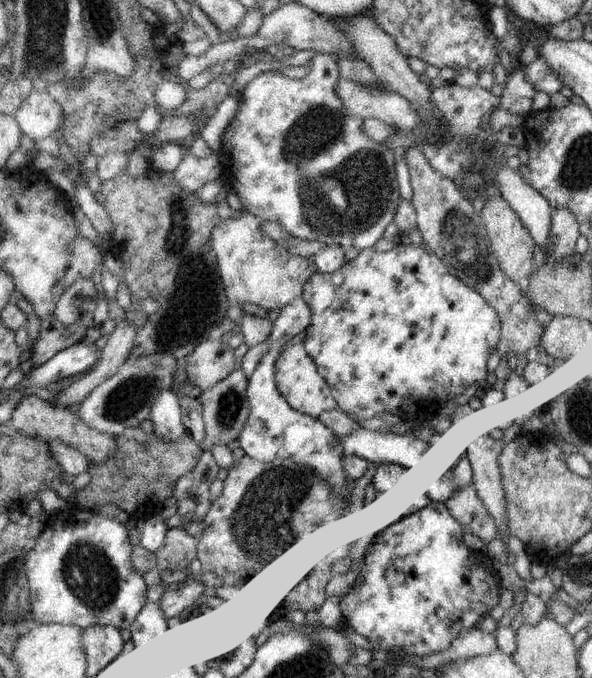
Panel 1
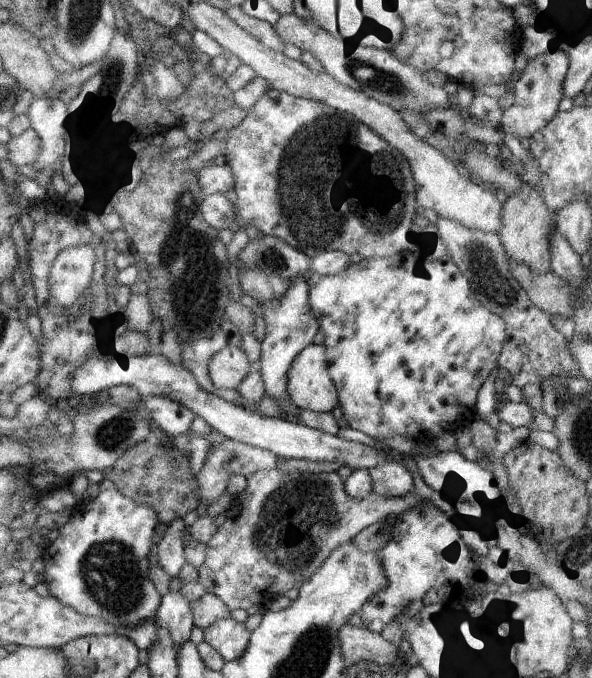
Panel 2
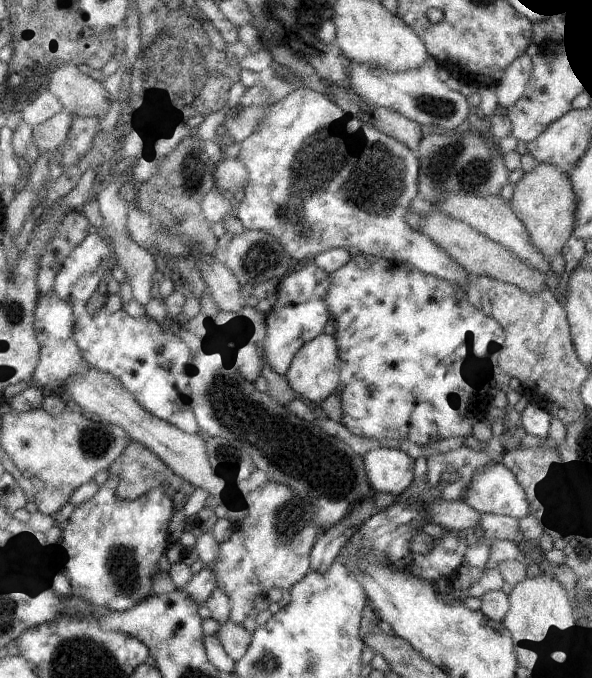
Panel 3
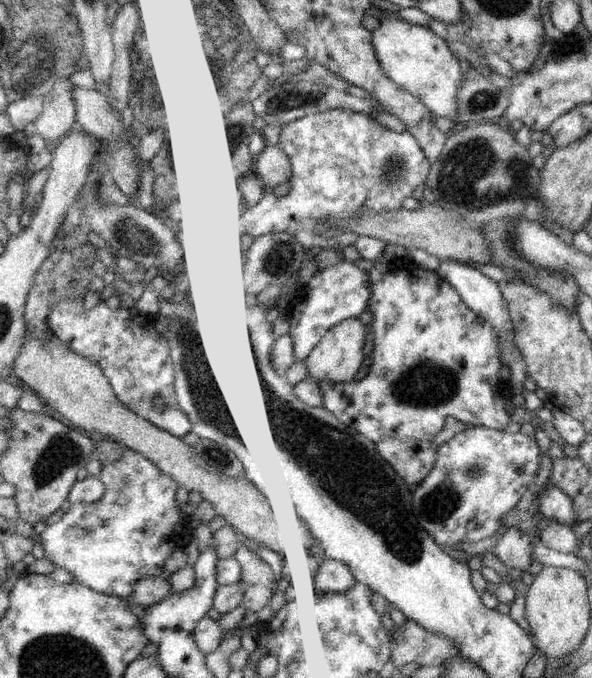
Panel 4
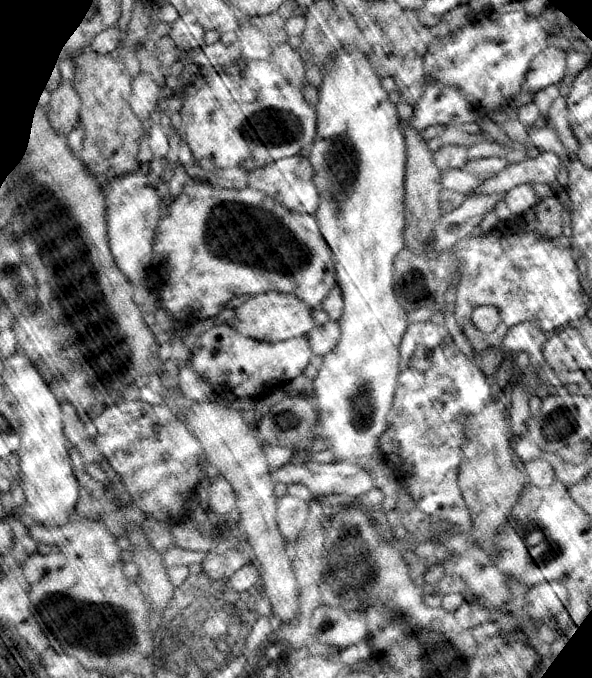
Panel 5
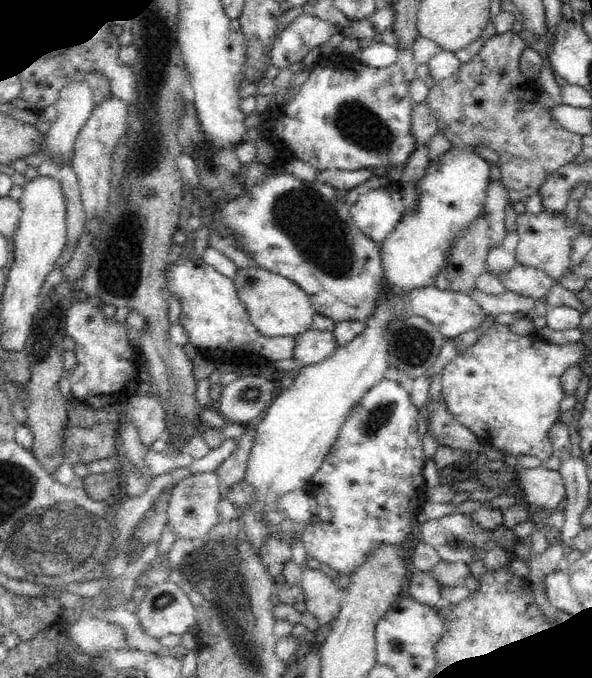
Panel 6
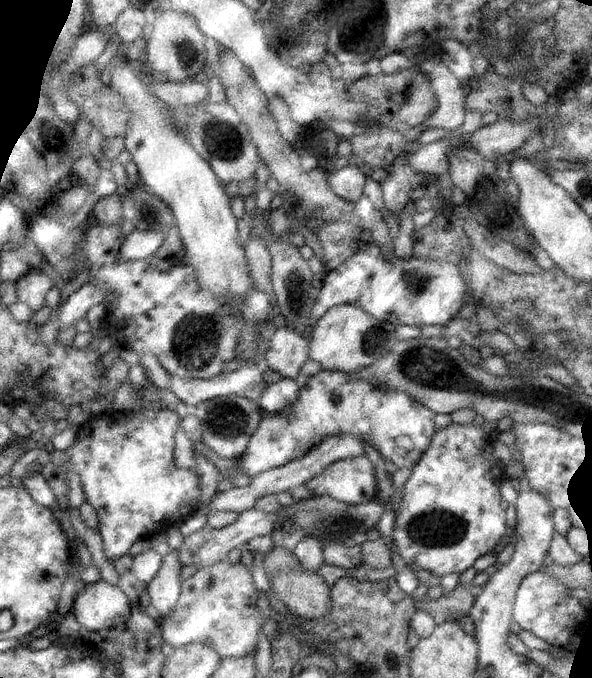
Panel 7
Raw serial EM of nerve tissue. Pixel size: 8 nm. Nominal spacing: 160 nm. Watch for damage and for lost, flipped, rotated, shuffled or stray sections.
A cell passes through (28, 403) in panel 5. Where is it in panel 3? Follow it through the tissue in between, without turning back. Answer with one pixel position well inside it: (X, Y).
(366, 31)

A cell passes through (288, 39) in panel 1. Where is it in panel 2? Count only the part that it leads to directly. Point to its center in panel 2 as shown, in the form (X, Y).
(379, 74)

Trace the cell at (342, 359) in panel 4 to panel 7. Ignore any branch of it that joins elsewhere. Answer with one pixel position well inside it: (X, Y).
(345, 339)

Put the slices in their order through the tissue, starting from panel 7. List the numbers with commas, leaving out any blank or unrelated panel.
7, 6, 5, 4, 3, 2, 1

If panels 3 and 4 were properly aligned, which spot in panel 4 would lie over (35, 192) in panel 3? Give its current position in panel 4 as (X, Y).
(22, 195)

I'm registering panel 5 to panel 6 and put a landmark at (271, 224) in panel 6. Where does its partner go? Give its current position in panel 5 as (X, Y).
(215, 254)

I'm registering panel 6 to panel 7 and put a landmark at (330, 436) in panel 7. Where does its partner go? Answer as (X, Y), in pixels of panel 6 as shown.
(349, 251)

